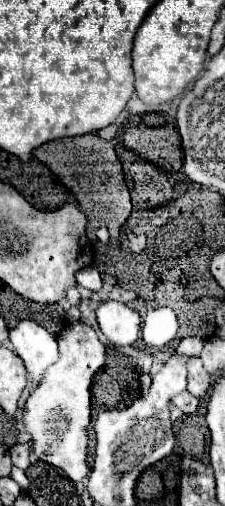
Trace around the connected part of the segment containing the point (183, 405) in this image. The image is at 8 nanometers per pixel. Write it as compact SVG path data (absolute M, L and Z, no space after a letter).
M188 391L176 395L176 397L172 399L172 403L174 403L182 413L188 413L188 415L190 415L190 413L196 413L196 409L198 409L198 399L192 397Z

